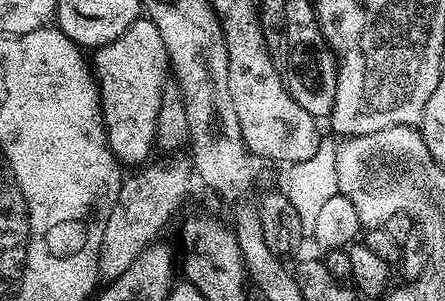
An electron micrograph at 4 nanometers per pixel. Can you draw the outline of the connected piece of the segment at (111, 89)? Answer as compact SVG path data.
M139 16L119 38L97 47L93 54L92 74L102 104L106 140L119 163L137 167L155 149L156 116L162 103L162 83L168 77L164 36L160 36L160 28L156 28L149 16Z

